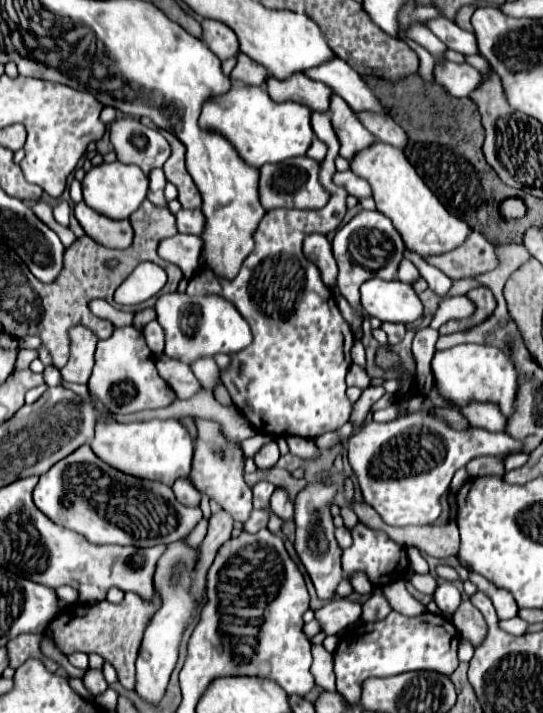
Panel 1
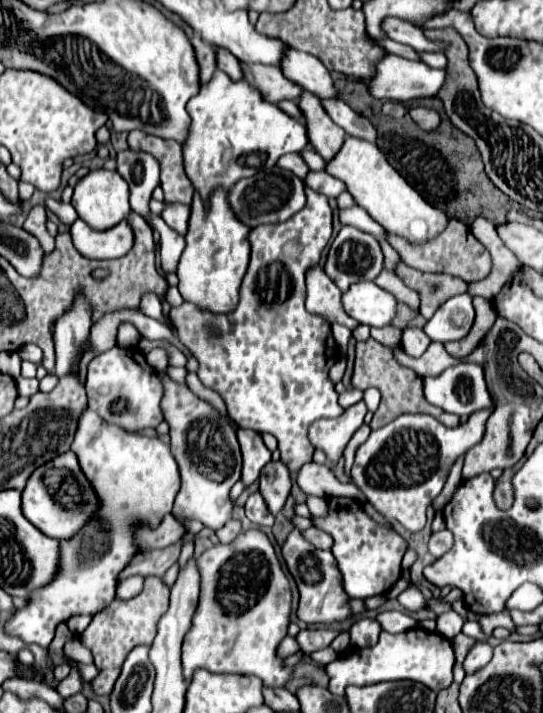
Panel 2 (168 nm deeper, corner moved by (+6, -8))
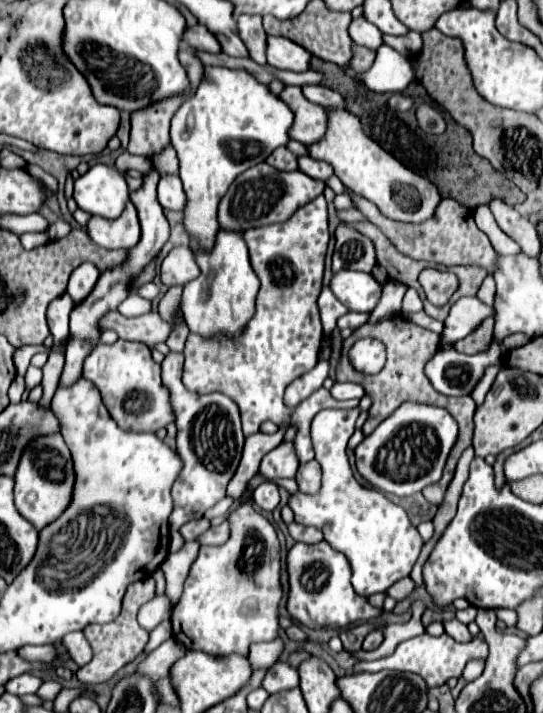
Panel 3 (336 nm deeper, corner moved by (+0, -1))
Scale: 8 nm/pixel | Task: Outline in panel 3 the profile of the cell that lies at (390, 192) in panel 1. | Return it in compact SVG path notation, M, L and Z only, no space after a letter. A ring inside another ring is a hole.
M328 111L328 115L330 115L330 131L326 131L322 143L314 143L308 147L314 159L330 163L334 167L336 177L348 189L372 201L382 211L382 215L394 221L422 223L434 217L442 197L428 179L406 169L398 159L394 159L376 141L372 141L364 133L364 127L356 115L348 111Z

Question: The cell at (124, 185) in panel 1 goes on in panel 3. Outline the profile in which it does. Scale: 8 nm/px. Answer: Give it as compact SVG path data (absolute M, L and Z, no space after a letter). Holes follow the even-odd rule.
M96 163L74 183L74 199L80 209L104 219L118 219L130 201L124 173L116 167Z

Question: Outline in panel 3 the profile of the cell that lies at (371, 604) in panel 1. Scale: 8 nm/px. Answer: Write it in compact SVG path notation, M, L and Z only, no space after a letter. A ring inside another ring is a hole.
M376 629L376 631L370 631L368 635L366 635L366 639L364 639L364 645L362 645L362 649L366 649L366 651L370 651L370 649L376 649L376 647L380 647L380 643L384 641L384 635L382 635L382 631L380 629Z

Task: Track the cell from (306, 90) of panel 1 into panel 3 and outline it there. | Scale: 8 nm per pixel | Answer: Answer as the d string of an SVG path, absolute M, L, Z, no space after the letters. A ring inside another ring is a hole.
M218 35L220 43L222 43L222 51L230 57L250 57L244 41L238 35Z

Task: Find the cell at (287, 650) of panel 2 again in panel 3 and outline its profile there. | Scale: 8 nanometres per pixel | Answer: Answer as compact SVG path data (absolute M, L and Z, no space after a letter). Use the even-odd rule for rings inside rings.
M274 639L270 643L254 643L254 647L250 649L250 665L254 669L272 667L280 659L282 651L284 651L282 639Z

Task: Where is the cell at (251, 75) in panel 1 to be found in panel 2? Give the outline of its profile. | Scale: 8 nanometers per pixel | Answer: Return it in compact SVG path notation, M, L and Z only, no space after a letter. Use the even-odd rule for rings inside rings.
M216 46L216 68L226 72L232 80L240 80L242 78L242 70L240 70L240 62L234 54L228 54L228 50L218 48Z

